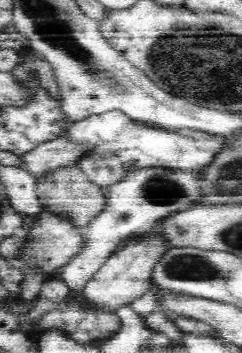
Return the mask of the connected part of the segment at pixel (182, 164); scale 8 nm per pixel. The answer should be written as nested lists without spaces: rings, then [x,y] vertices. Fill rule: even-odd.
[[[119,109],[104,111],[98,115],[89,115],[73,124],[64,133],[75,141],[89,141],[98,145],[96,151],[92,151],[88,157],[79,163],[79,168],[90,182],[111,190],[112,186],[119,184],[133,171],[147,167],[161,167],[184,171],[191,171],[198,175],[204,175],[205,171],[218,160],[217,155],[204,151],[198,147],[196,141],[178,136],[168,130],[152,130],[138,128],[130,124],[132,118]]]

